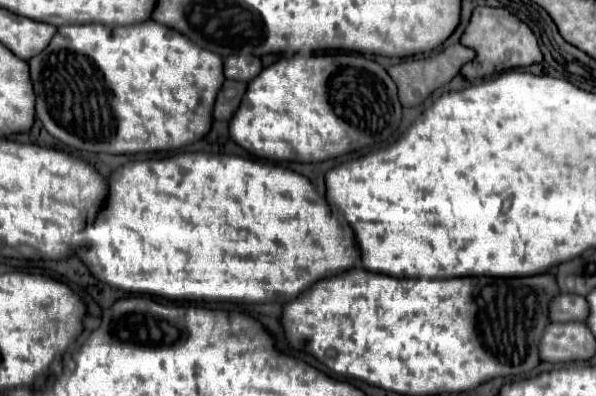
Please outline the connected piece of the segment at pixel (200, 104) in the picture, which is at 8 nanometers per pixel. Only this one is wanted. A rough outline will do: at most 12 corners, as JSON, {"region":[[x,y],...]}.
{"region":[[154,21],[62,25],[28,59],[74,149],[204,137],[222,57]]}

